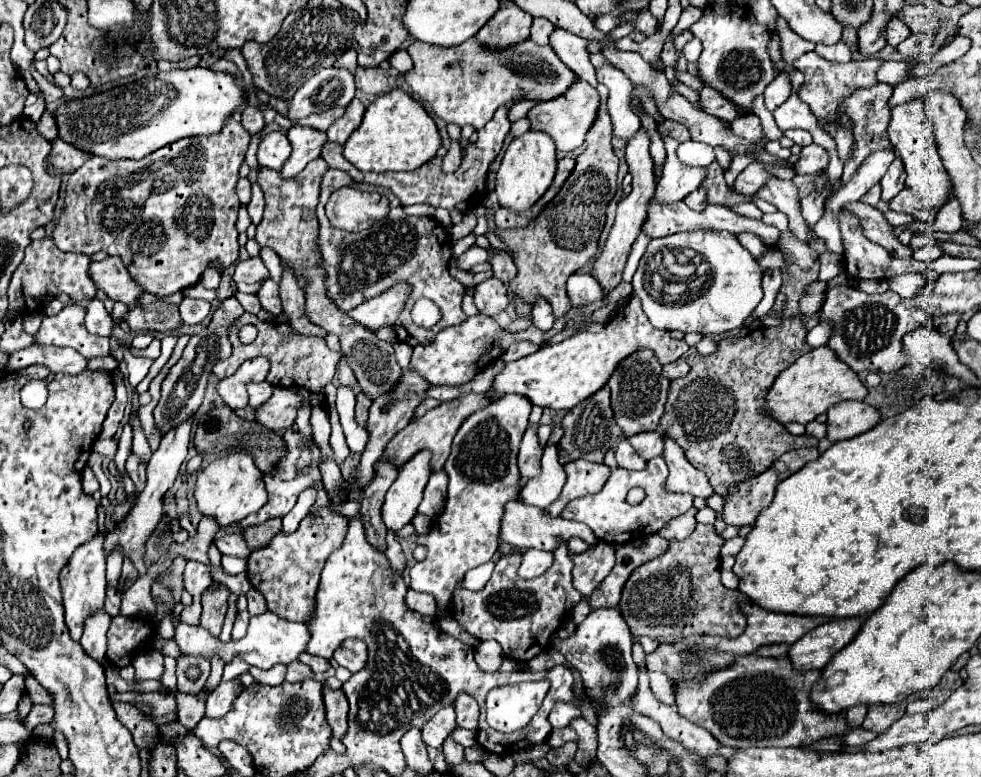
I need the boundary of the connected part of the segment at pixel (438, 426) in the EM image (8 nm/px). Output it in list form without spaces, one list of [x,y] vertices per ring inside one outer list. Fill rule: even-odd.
[[[469,392],[469,394],[463,394],[463,396],[455,398],[451,404],[449,402],[441,402],[437,408],[431,408],[425,416],[421,416],[419,420],[413,420],[401,432],[397,432],[393,436],[393,440],[387,444],[385,456],[391,458],[395,466],[401,466],[415,452],[419,452],[423,448],[429,448],[433,452],[431,468],[433,470],[439,470],[439,468],[443,468],[447,456],[451,454],[451,442],[455,438],[455,432],[459,430],[459,424],[463,424],[463,420],[467,420],[467,416],[471,416],[473,412],[477,412],[477,410],[481,410],[485,406],[489,406],[487,394],[475,394],[475,392]]]

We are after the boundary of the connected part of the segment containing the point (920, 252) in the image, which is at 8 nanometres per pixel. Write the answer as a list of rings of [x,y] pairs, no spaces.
[[[927,244],[927,246],[923,246],[923,248],[917,248],[917,250],[913,252],[913,256],[915,256],[917,260],[923,260],[923,262],[931,264],[931,262],[935,262],[935,260],[941,256],[941,248],[935,246],[935,244]]]

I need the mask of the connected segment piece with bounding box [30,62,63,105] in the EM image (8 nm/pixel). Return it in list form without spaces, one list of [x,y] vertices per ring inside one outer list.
[[[34,62],[31,63],[30,66],[31,74],[38,83],[46,105],[51,103],[52,101],[59,100],[63,97],[63,92],[61,88],[57,87],[55,84],[51,83],[47,80],[46,77],[43,77],[34,67]]]

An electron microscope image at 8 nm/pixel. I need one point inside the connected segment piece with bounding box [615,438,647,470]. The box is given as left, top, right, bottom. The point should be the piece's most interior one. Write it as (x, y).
(626, 457)

